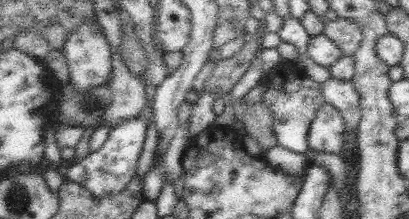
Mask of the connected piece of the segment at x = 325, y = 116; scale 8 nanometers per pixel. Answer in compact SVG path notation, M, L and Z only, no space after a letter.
M324 101L308 131L309 147L318 152L341 153L346 135L341 111Z

